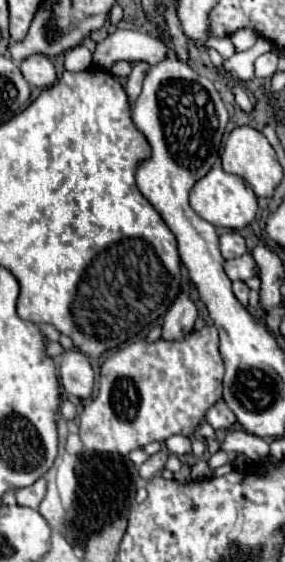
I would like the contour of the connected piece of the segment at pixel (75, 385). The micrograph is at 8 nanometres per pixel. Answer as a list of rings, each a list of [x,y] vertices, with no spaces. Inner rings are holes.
[[[78,350],[62,352],[60,356],[60,382],[66,394],[86,400],[94,390],[94,370],[88,356]]]

